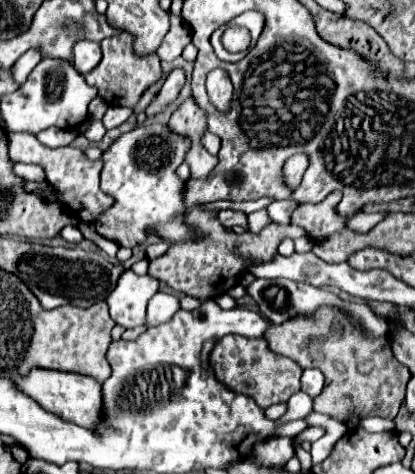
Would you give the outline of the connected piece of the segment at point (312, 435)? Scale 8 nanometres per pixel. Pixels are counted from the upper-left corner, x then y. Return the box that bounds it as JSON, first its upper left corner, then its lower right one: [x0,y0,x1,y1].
[292,426,324,444]

